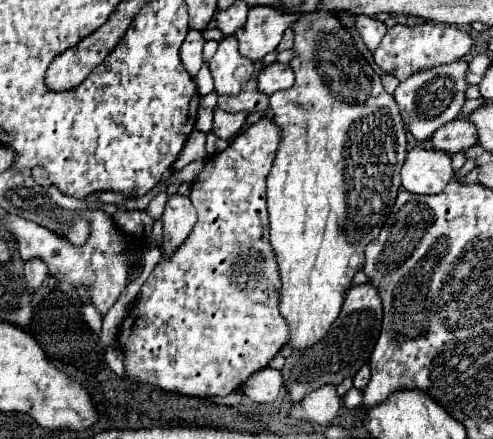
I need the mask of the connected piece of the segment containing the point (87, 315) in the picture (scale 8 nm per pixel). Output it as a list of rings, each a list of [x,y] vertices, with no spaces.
[[[85,304],[85,306],[81,308],[81,314],[83,314],[83,320],[89,324],[89,328],[91,328],[93,332],[99,332],[99,330],[101,330],[103,318],[99,316],[99,312],[95,312],[95,308],[93,308],[91,304]]]

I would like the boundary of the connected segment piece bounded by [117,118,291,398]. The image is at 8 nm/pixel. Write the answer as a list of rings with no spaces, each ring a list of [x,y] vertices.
[[[261,118],[259,122],[251,124],[243,132],[239,132],[231,140],[231,144],[227,146],[227,148],[233,148],[233,152],[237,152],[237,156],[209,156],[205,160],[205,168],[197,174],[197,178],[193,180],[193,188],[191,188],[191,202],[197,210],[197,222],[195,222],[191,234],[171,256],[165,256],[157,262],[157,266],[153,268],[149,278],[143,282],[139,294],[135,296],[129,314],[119,324],[117,342],[123,350],[123,366],[125,366],[123,378],[133,380],[133,382],[141,382],[141,384],[151,384],[153,388],[159,388],[159,390],[165,390],[165,392],[179,392],[179,394],[185,394],[185,396],[197,396],[197,398],[227,396],[227,394],[235,392],[237,388],[241,388],[253,372],[265,368],[277,356],[277,352],[289,342],[291,330],[289,330],[287,320],[279,312],[281,280],[279,280],[277,256],[275,256],[275,252],[271,248],[271,242],[269,242],[269,214],[267,214],[267,202],[265,202],[265,178],[271,170],[271,162],[277,154],[279,144],[281,144],[279,126],[269,118]]]

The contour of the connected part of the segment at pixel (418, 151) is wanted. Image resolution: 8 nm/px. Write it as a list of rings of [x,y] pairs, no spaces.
[[[415,146],[401,168],[401,186],[413,194],[439,194],[451,180],[451,156],[435,148]]]

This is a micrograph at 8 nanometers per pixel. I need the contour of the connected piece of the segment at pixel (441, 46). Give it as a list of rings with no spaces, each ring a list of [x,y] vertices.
[[[397,22],[393,28],[387,30],[373,58],[383,72],[395,76],[399,82],[405,82],[415,72],[461,60],[465,54],[469,54],[471,48],[473,48],[473,38],[455,26],[431,24],[431,22],[409,26],[409,24]]]

